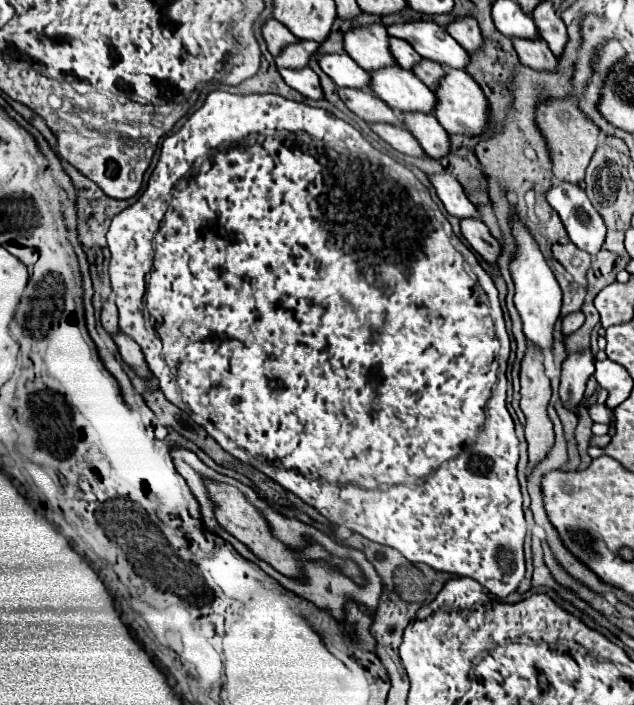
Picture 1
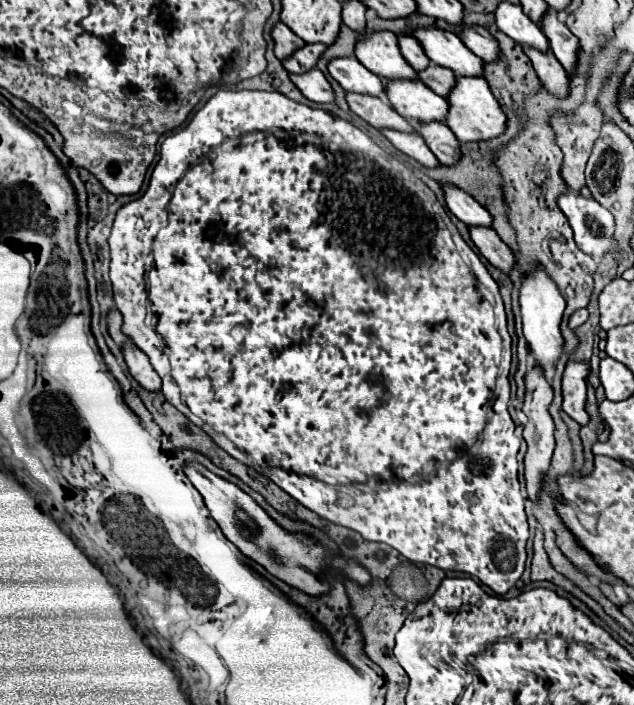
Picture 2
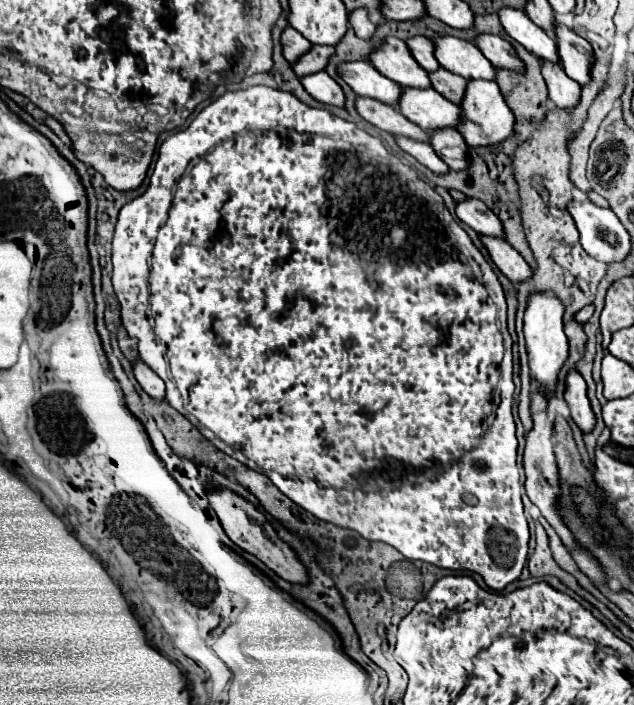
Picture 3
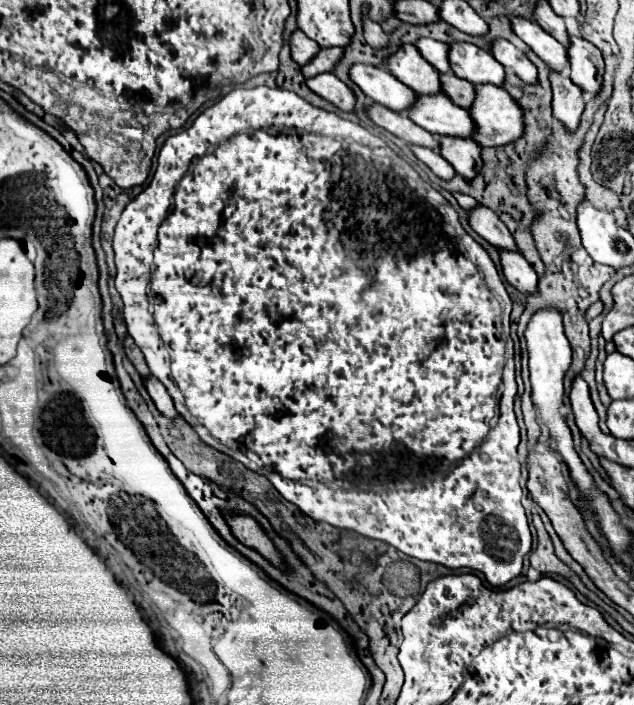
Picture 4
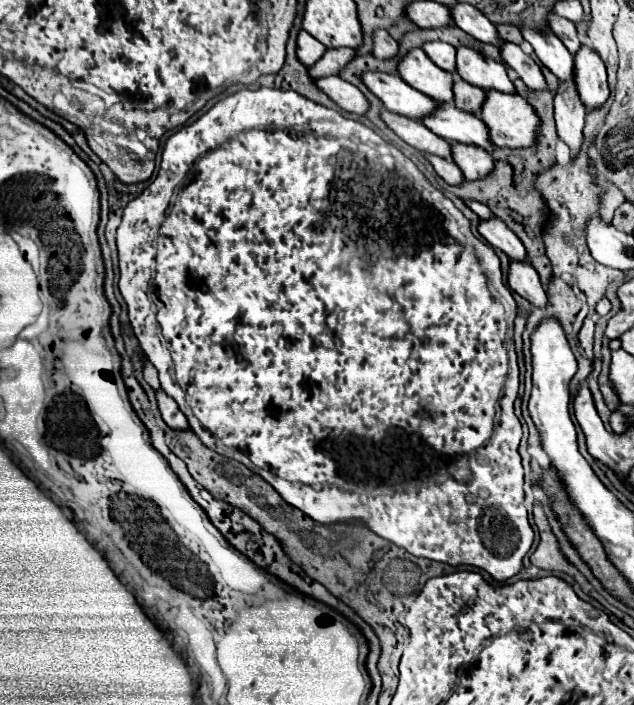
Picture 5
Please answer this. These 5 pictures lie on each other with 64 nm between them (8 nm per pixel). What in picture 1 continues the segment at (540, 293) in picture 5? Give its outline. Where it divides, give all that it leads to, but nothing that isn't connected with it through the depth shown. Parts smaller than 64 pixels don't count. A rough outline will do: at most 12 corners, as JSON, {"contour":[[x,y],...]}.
{"contour":[[478,218],[460,220],[468,244],[494,264],[500,244]]}

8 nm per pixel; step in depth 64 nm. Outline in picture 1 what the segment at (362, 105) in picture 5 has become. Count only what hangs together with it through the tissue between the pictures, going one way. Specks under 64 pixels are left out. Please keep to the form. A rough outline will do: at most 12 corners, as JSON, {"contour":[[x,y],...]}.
{"contour":[[278,68],[282,80],[306,98],[322,98],[314,70]]}

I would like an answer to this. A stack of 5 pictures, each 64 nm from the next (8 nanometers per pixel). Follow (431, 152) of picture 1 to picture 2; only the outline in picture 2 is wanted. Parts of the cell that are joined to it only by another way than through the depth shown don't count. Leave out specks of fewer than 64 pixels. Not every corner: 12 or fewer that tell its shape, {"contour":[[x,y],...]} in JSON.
{"contour":[[444,122],[418,124],[440,164],[458,162],[458,140]]}

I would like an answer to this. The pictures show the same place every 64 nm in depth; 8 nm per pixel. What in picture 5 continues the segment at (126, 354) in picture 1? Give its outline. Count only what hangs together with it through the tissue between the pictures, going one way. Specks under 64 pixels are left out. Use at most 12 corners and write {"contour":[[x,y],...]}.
{"contour":[[162,388],[158,410],[170,428],[188,428],[186,416]]}

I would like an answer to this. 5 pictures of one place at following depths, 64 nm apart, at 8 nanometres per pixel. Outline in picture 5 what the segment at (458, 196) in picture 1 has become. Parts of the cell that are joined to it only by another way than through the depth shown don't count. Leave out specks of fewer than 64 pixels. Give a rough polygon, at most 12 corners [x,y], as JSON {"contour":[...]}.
{"contour":[[496,216],[480,220],[480,236],[512,260],[526,260],[520,238]]}

